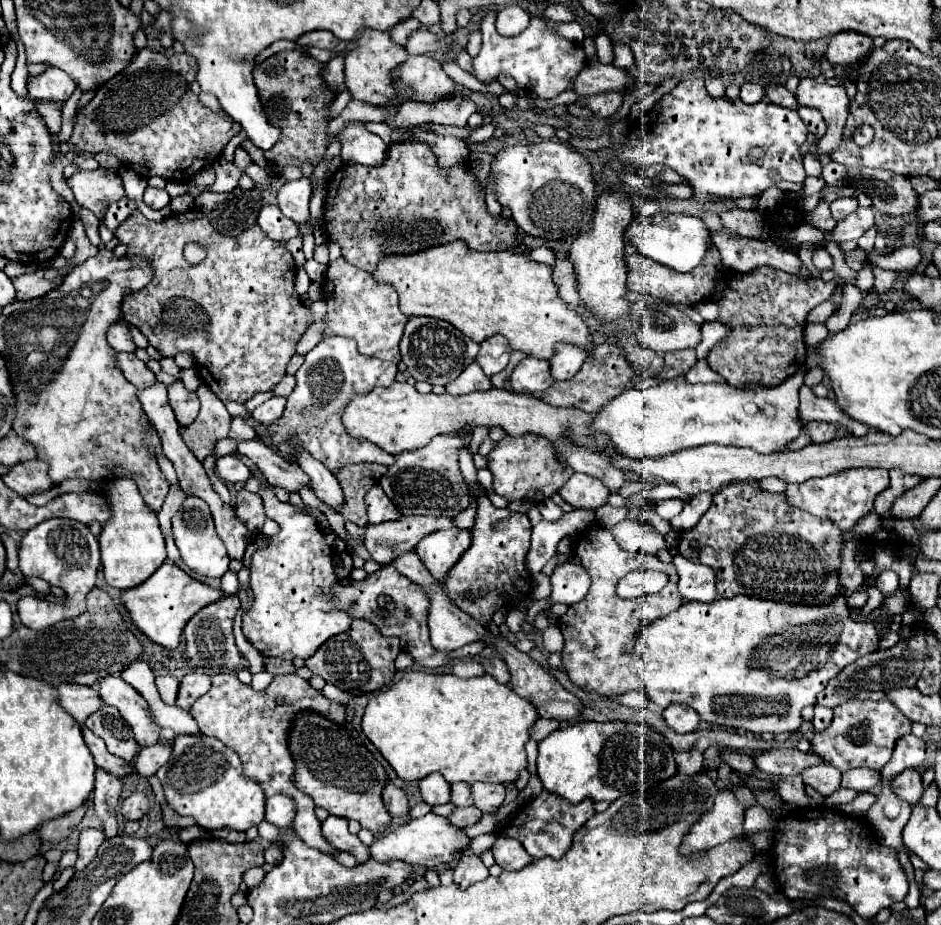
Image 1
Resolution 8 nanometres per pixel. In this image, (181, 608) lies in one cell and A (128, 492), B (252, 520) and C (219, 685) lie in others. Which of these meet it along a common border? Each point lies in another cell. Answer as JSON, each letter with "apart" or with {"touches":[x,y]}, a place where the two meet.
{"A":{"touches":[145,579]},"B":"apart","C":"apart"}

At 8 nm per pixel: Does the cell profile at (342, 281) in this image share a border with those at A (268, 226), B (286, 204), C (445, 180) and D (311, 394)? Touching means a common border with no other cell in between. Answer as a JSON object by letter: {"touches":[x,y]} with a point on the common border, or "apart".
{"A":"apart","B":"apart","C":{"touches":[355,266]},"D":{"touches":[359,351]}}

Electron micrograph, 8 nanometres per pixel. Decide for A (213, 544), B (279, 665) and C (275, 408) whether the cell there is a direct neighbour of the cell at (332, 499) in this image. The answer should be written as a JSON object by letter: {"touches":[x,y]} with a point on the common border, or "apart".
{"A":"apart","B":"apart","C":"apart"}

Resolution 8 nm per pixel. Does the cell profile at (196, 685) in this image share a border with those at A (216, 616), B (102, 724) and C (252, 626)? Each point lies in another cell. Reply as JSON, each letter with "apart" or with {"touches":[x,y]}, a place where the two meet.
{"A":{"touches":[196,667]},"B":"apart","C":"apart"}

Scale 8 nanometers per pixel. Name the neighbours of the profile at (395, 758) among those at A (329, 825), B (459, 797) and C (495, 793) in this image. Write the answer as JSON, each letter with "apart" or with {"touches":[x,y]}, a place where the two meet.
{"A":"apart","B":{"touches":[461,781]},"C":{"touches":[489,782]}}

